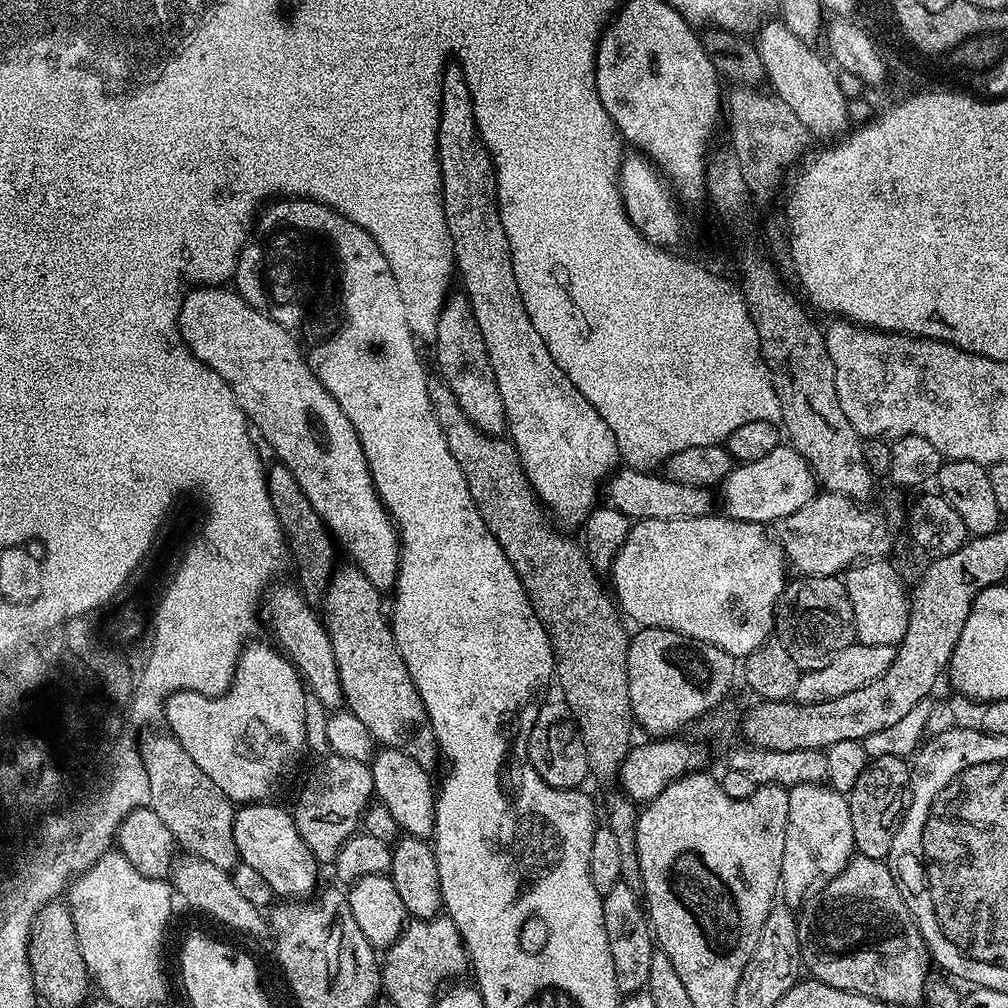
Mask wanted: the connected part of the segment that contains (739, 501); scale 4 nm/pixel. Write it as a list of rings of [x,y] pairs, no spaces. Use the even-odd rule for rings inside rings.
[[[791,446],[770,450],[766,458],[749,460],[733,467],[722,485],[724,508],[733,520],[745,520],[751,524],[771,525],[771,520],[783,522],[790,514],[802,510],[818,492],[818,481],[802,453]]]

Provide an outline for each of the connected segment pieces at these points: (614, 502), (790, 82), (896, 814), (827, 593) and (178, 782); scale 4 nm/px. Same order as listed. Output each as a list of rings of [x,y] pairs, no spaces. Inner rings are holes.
[[[629,467],[617,471],[606,484],[607,503],[622,514],[626,514],[633,521],[706,516],[713,511],[712,495],[713,493],[709,489],[686,486],[680,482],[669,480],[663,474],[653,474],[648,470]]]
[[[783,22],[775,23],[765,23],[759,29],[760,37],[755,37],[754,40],[762,58],[767,83],[772,83],[771,91],[778,98],[782,98],[782,102],[786,102],[790,110],[794,110],[794,114],[798,114],[802,126],[806,126],[806,130],[811,132],[813,137],[820,139],[821,136],[824,142],[839,137],[849,127],[847,124],[850,102],[844,97],[842,90],[838,90],[833,65],[812,52],[813,47],[807,41],[794,38],[794,34],[790,34]]]
[[[877,756],[847,793],[850,806],[850,826],[854,830],[855,851],[866,858],[887,861],[896,844],[896,836],[908,808],[912,805],[912,773],[903,756]]]
[[[805,576],[796,581],[785,583],[784,593],[776,603],[776,619],[774,621],[775,635],[790,650],[790,658],[798,662],[801,672],[822,670],[822,666],[830,666],[842,650],[857,643],[856,619],[854,606],[850,606],[850,594],[846,594],[846,586],[840,576]]]
[[[147,736],[139,741],[139,745],[140,759],[149,776],[150,807],[162,822],[166,822],[166,826],[170,826],[170,834],[185,853],[214,862],[219,868],[236,868],[240,851],[234,840],[236,813],[233,801],[224,796],[222,790],[202,774],[202,770],[198,770],[198,762],[186,754],[175,736]]]

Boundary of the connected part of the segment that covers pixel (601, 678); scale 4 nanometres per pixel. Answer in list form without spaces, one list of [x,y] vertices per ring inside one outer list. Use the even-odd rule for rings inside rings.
[[[433,383],[430,391],[432,410],[440,420],[450,450],[456,455],[456,461],[466,474],[466,486],[470,486],[470,496],[474,498],[476,509],[482,514],[484,525],[488,527],[490,534],[494,534],[498,546],[502,546],[506,558],[510,558],[536,617],[540,620],[541,629],[548,634],[548,640],[552,644],[554,676],[557,681],[560,679],[560,688],[564,691],[563,703],[567,704],[574,714],[580,727],[582,742],[586,742],[588,771],[600,780],[617,779],[628,751],[634,746],[634,717],[628,689],[630,632],[624,629],[625,621],[617,601],[606,584],[604,589],[604,584],[600,581],[603,580],[601,573],[593,568],[583,543],[579,539],[571,540],[570,537],[544,525],[545,513],[528,487],[528,480],[520,467],[520,456],[516,453],[511,439],[487,436],[485,432],[478,430],[478,426],[474,426],[462,406],[458,406],[458,398],[454,398],[448,384]]]

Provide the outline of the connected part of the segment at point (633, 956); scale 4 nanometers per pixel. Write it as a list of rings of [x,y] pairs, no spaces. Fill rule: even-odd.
[[[623,882],[614,885],[603,893],[604,921],[610,942],[610,954],[614,962],[614,974],[621,993],[639,992],[647,985],[648,971],[654,951],[654,932],[646,915],[645,905],[637,889],[626,886]]]

